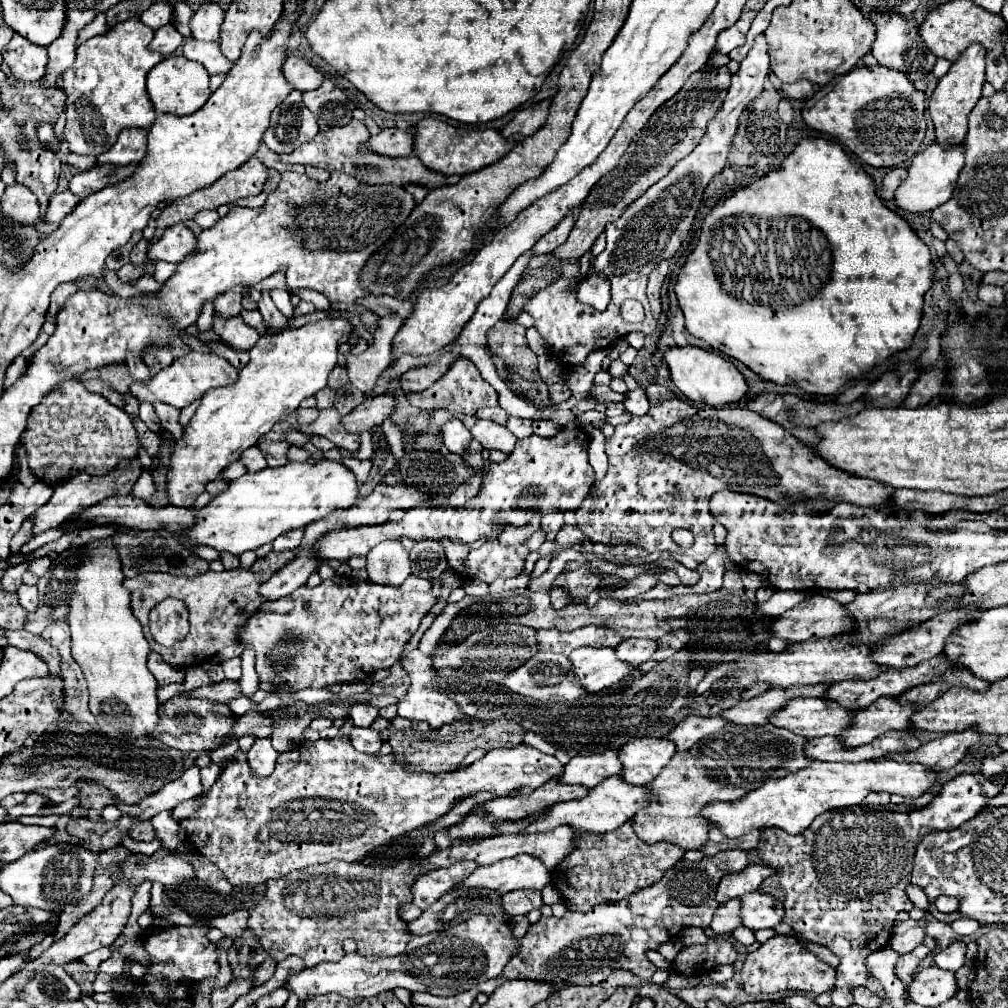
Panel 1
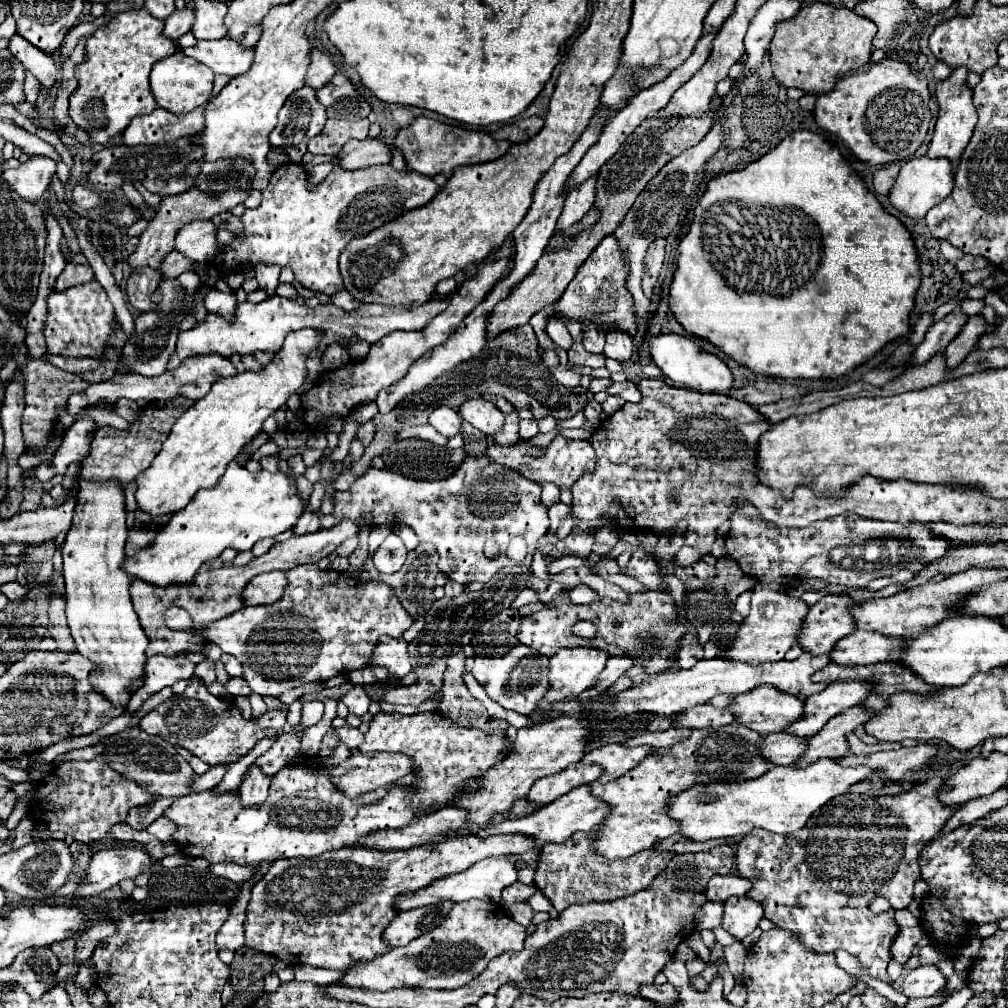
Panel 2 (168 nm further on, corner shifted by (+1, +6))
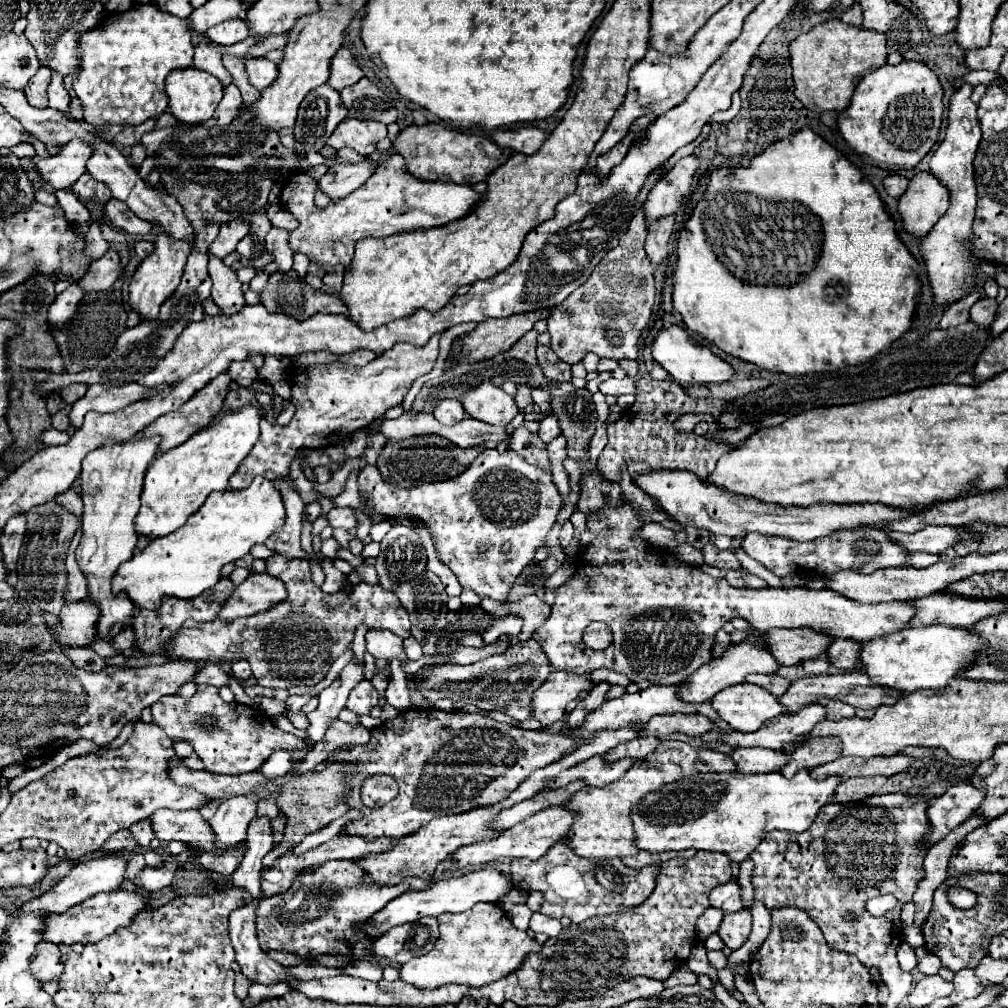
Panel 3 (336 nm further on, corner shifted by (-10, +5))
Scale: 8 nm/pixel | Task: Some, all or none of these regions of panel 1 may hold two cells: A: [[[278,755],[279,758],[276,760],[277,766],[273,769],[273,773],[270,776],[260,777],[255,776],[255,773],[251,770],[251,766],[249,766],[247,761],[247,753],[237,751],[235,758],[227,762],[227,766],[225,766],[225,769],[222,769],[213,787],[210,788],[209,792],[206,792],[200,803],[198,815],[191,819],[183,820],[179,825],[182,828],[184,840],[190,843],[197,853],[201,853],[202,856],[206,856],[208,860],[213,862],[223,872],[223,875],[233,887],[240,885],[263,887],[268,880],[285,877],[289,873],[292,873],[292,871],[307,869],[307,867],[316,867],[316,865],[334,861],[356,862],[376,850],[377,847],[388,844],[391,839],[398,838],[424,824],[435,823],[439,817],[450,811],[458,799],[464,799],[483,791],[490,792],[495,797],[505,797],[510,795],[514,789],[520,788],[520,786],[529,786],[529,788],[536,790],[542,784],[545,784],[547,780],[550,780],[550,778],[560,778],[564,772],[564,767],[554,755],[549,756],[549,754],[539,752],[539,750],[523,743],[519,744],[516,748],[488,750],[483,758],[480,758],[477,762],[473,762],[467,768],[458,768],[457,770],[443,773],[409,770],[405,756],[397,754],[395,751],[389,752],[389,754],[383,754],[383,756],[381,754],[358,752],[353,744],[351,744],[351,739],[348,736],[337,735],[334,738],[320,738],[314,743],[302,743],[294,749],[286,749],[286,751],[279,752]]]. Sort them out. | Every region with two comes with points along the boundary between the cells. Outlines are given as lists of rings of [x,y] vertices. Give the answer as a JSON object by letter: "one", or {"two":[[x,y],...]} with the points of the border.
{"A":"one"}

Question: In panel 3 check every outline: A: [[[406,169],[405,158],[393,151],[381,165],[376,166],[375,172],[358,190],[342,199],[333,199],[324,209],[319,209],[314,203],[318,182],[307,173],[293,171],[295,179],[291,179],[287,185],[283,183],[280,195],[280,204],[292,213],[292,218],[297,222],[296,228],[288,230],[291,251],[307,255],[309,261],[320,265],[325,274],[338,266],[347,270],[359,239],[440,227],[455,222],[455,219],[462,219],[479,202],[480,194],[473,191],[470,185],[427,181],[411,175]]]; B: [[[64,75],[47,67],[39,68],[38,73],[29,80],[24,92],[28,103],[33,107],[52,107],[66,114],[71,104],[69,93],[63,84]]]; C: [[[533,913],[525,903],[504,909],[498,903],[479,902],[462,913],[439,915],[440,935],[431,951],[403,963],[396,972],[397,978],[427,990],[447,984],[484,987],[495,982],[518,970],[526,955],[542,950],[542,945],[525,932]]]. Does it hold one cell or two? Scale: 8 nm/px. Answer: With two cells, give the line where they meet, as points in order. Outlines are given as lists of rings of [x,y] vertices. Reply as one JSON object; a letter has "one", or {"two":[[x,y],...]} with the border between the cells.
{"A":"one","B":{"two":[[52,70],[46,88],[48,106]]},"C":{"two":[[507,909],[510,920],[518,928],[524,930]]}}

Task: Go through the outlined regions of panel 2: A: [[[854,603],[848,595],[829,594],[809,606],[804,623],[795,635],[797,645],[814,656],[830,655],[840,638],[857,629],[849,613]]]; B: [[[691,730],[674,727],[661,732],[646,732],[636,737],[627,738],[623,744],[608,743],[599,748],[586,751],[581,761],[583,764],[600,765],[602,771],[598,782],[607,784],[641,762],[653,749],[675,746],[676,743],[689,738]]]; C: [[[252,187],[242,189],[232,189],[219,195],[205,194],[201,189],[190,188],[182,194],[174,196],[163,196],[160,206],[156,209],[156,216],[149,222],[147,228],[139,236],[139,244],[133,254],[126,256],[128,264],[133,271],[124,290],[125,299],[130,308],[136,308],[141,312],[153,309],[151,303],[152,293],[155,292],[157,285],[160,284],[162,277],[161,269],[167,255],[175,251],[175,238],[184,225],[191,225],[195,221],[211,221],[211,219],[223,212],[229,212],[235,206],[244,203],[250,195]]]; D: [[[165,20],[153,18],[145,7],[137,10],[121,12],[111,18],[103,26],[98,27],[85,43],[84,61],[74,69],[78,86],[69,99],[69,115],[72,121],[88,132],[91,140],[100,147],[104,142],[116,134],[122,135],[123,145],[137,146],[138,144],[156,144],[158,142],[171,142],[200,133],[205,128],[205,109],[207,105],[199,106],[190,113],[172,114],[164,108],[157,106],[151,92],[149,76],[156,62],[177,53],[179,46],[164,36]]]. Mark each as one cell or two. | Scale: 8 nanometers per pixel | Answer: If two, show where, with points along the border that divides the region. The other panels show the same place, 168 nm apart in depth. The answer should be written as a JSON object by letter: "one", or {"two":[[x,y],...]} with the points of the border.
{"A":"one","B":{"two":[[622,744],[626,746],[649,745],[653,748]]},"C":{"two":[[160,271],[146,266],[140,271],[133,272]]},"D":{"two":[[159,107],[156,107],[148,114],[135,116],[120,133]]}}

